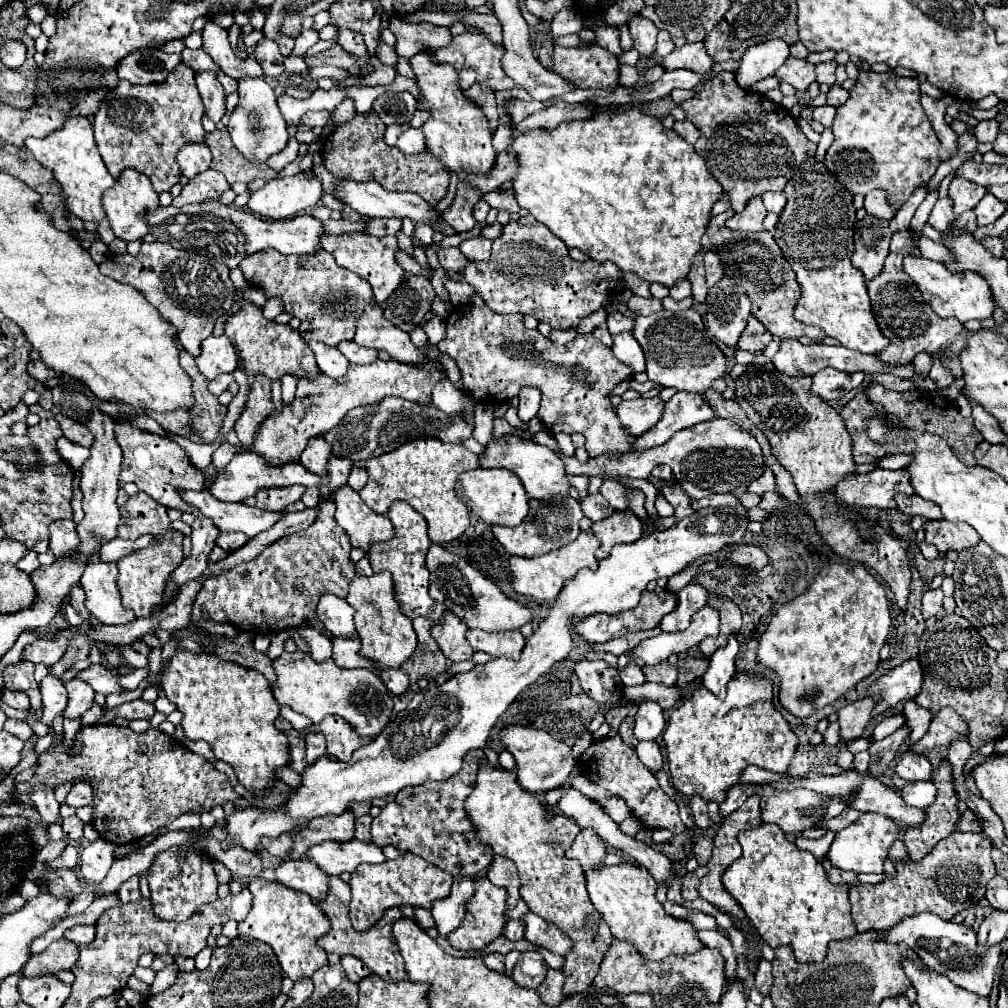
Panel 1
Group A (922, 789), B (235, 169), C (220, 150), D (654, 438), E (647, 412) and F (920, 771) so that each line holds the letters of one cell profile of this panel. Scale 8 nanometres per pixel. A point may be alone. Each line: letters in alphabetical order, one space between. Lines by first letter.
A
B C
D
E
F

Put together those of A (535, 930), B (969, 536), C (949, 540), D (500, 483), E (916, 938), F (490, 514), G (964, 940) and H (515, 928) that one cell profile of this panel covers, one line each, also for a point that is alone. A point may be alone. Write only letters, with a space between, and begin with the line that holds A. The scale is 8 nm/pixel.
A
B C
D F
E G
H

